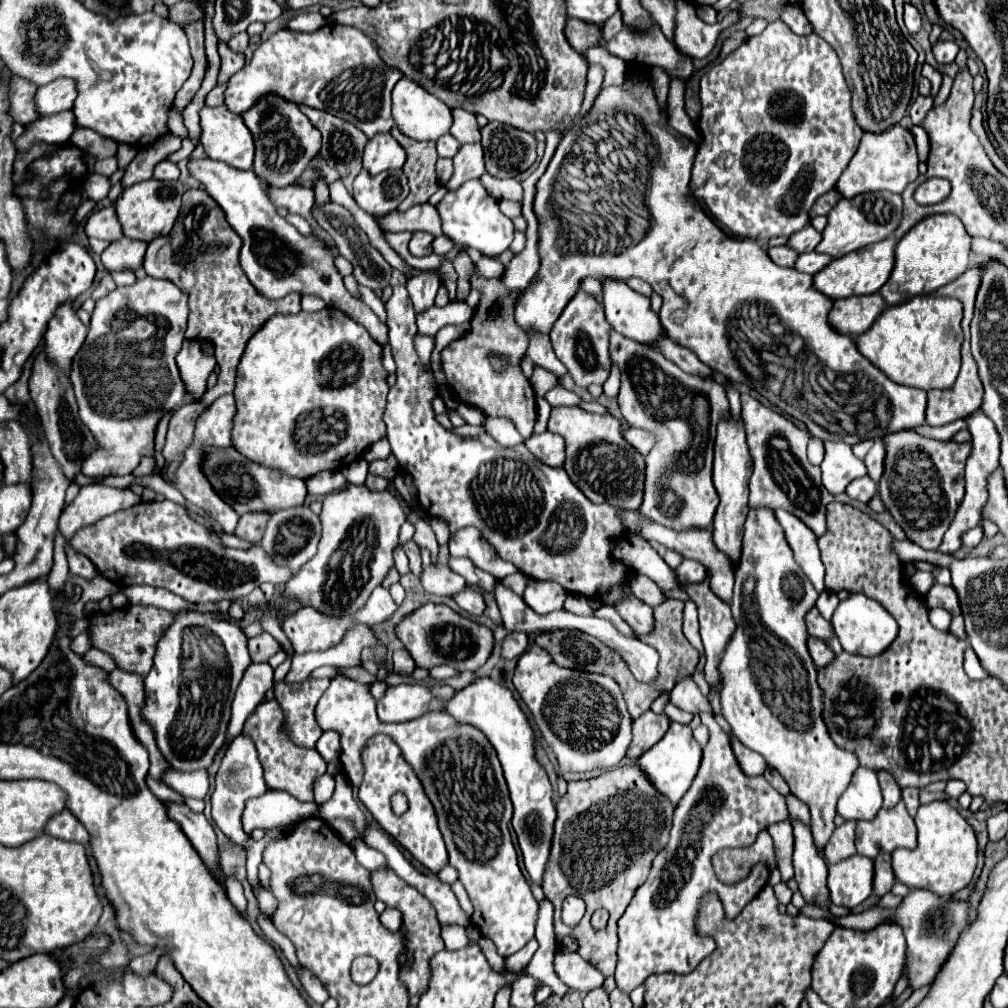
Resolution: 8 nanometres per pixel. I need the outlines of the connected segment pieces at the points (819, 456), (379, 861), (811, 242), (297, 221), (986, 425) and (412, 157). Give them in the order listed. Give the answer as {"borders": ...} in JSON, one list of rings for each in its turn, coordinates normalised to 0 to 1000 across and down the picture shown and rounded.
{"borders":[[[[805,435],[803,444],[801,444],[801,450],[803,450],[803,456],[805,456],[807,460],[814,460],[814,458],[816,458],[816,452],[818,452],[816,438],[814,438],[813,435]]],[[[358,831],[350,833],[350,835],[348,835],[348,839],[350,839],[350,843],[352,843],[354,855],[356,855],[356,857],[362,857],[362,861],[364,861],[364,863],[374,863],[374,861],[384,859],[382,849],[380,849],[376,843],[366,841]]],[[[803,222],[801,226],[797,226],[795,230],[789,230],[789,232],[783,236],[783,244],[785,244],[789,250],[793,250],[793,252],[809,248],[813,240],[814,240],[814,232],[813,232],[805,222]]],[[[287,212],[287,222],[291,222],[301,234],[309,234],[309,232],[311,232],[309,224],[305,222],[305,218],[299,216],[299,214],[295,214],[295,212]]],[[[971,405],[967,407],[963,413],[957,415],[959,419],[959,425],[965,433],[965,444],[963,444],[963,450],[959,454],[959,462],[957,462],[957,494],[953,498],[953,502],[949,504],[949,510],[939,526],[939,530],[936,532],[936,538],[934,542],[930,544],[930,548],[934,550],[945,550],[953,544],[953,530],[965,522],[971,520],[971,506],[975,504],[975,500],[979,498],[979,472],[991,462],[991,442],[993,442],[993,435],[991,435],[991,429],[987,425],[987,421],[977,413],[977,409]]],[[[394,127],[388,129],[388,135],[400,145],[404,151],[404,161],[400,165],[400,171],[406,177],[408,190],[406,194],[396,202],[396,208],[404,208],[412,202],[426,200],[426,196],[436,188],[436,181],[432,177],[432,161],[434,161],[434,149],[432,141],[414,141],[404,135],[400,135]]]]}

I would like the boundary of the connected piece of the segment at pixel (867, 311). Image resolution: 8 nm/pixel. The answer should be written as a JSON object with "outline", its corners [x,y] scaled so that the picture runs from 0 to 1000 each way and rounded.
{"outline":[[[872,292],[828,298],[822,310],[822,321],[826,323],[828,329],[848,335],[854,329],[862,327],[862,323],[876,308],[878,308],[878,298]]]}

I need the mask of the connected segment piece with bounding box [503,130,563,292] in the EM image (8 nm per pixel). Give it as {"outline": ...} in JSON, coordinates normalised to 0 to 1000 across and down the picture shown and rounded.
{"outline":[[[557,129],[551,133],[543,131],[543,147],[541,147],[541,155],[538,156],[534,167],[518,181],[519,186],[519,205],[518,212],[523,219],[523,244],[521,248],[507,256],[507,260],[501,264],[499,270],[499,282],[505,288],[517,288],[519,284],[523,284],[527,280],[527,276],[531,274],[531,270],[535,268],[535,254],[534,254],[534,218],[529,210],[529,196],[531,193],[532,182],[540,173],[557,135]]]}

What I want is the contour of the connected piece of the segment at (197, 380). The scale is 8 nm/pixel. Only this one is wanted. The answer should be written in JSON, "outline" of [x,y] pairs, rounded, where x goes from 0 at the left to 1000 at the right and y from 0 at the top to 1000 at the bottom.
{"outline":[[[184,337],[176,353],[176,361],[180,367],[180,375],[186,381],[186,387],[193,397],[197,397],[203,389],[205,373],[213,365],[213,353],[203,353],[193,337]]]}

